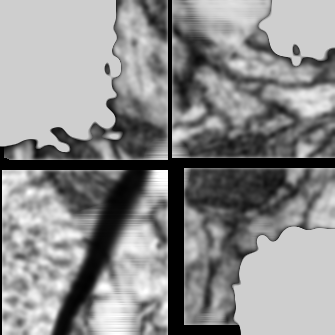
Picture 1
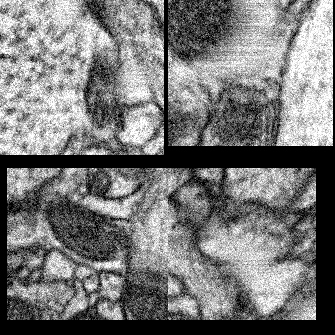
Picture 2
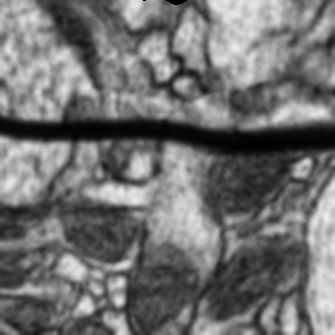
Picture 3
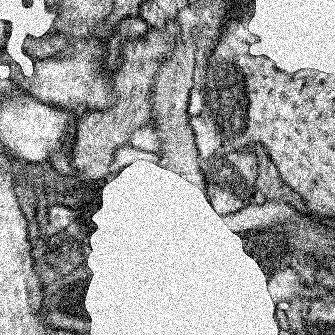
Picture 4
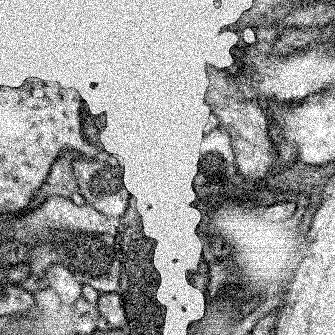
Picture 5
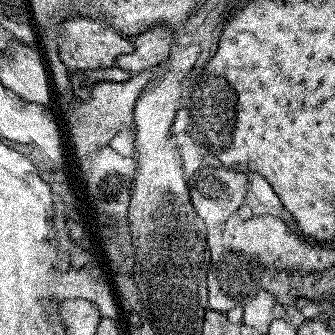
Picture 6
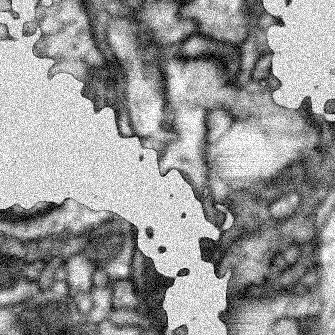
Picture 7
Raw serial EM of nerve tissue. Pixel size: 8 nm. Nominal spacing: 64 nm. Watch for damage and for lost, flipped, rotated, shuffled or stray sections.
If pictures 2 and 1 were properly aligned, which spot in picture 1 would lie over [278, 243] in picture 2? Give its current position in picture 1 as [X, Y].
[317, 69]

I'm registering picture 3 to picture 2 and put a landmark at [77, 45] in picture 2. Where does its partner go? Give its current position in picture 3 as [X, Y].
[50, 79]

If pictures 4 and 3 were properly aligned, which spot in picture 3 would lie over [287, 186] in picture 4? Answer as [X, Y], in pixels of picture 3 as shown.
[67, 165]

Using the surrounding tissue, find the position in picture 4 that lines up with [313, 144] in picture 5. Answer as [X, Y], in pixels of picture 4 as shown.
[31, 140]

